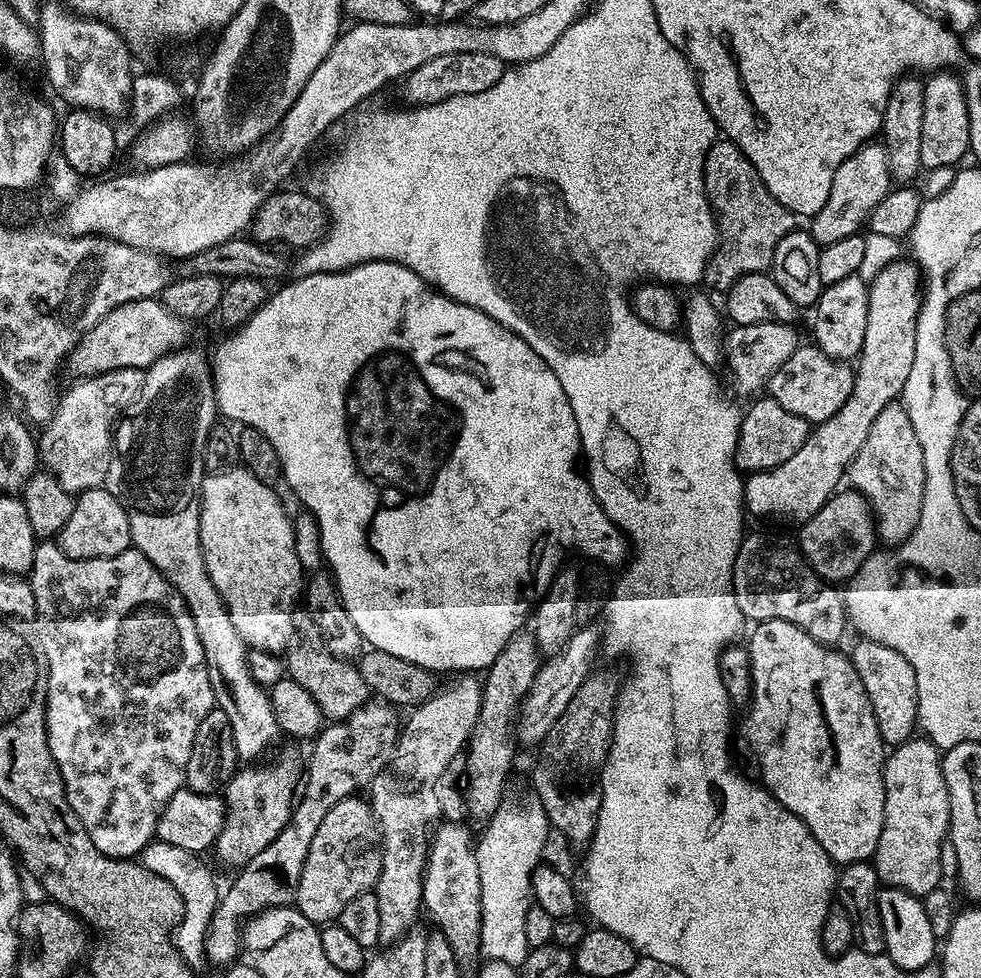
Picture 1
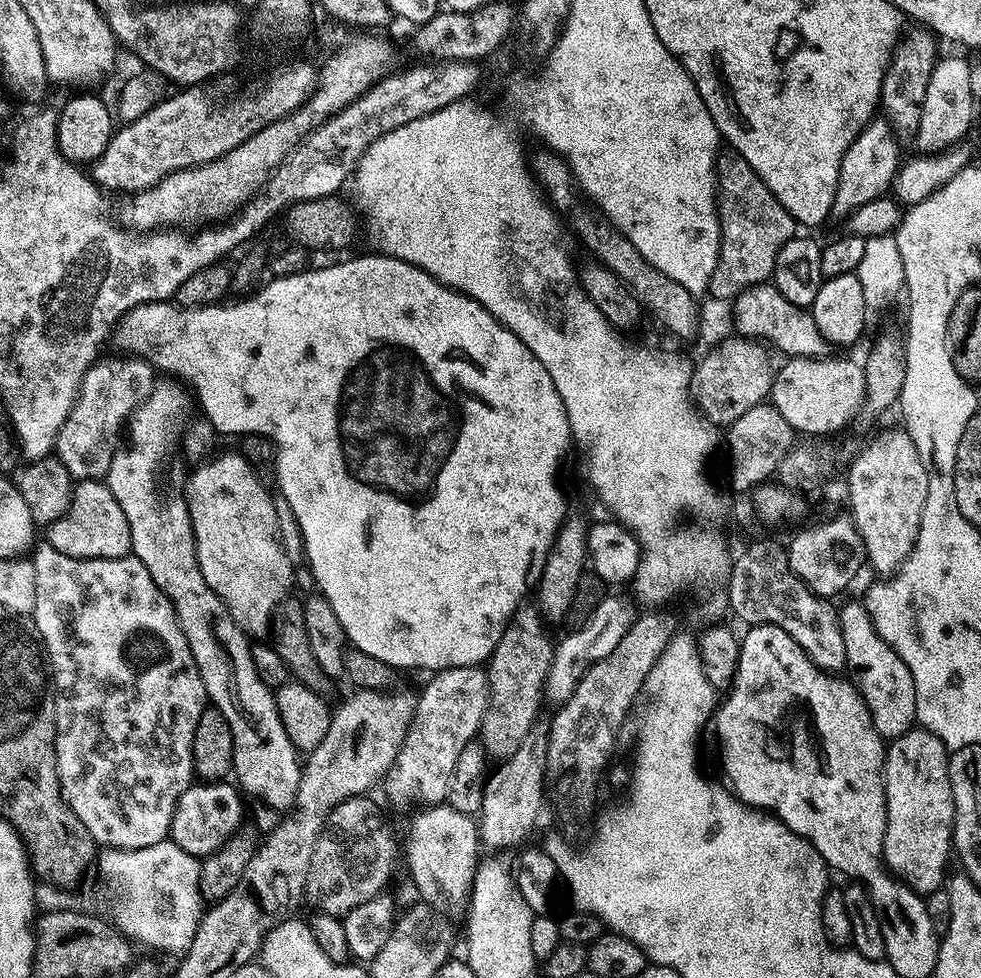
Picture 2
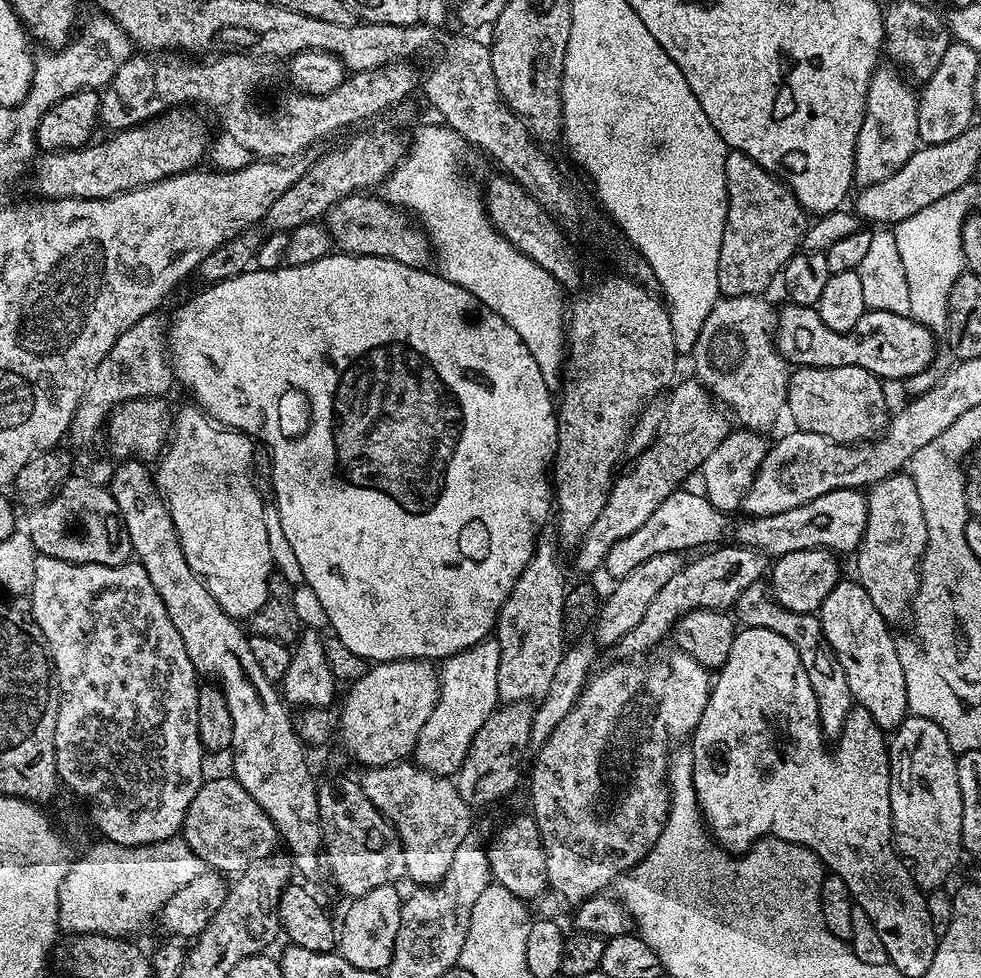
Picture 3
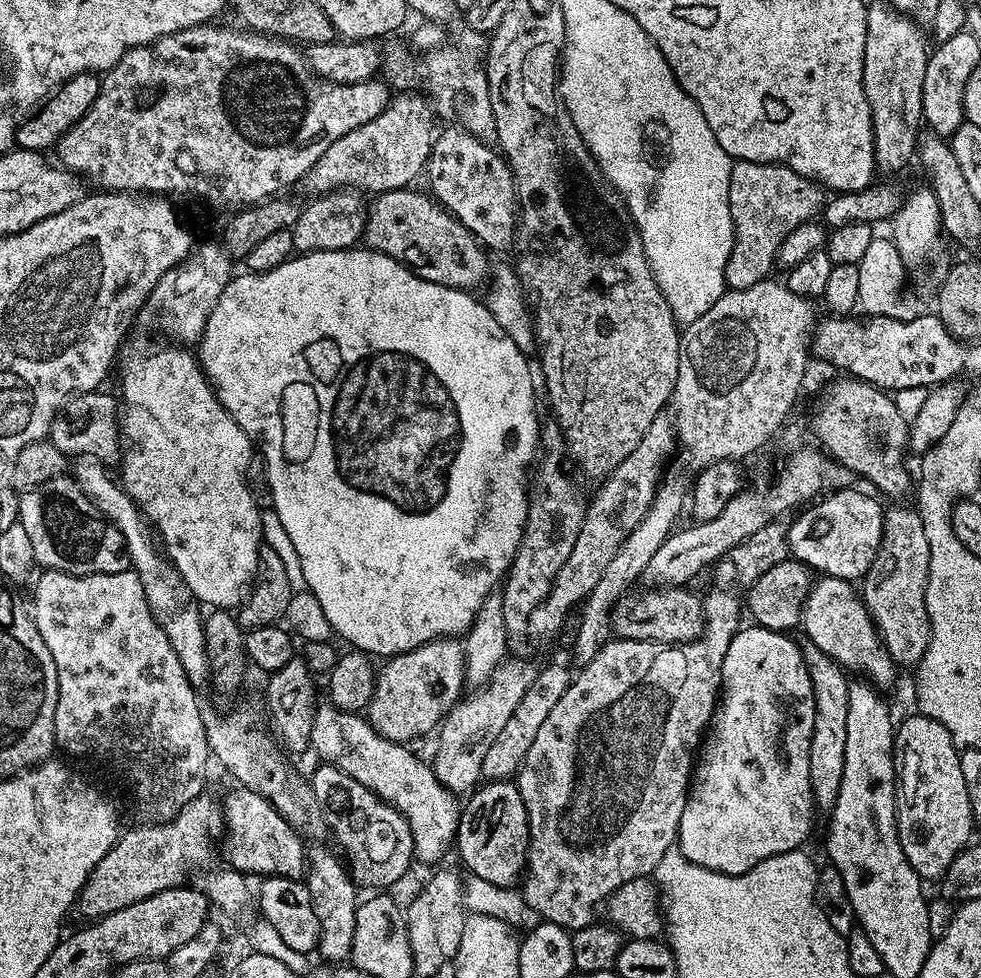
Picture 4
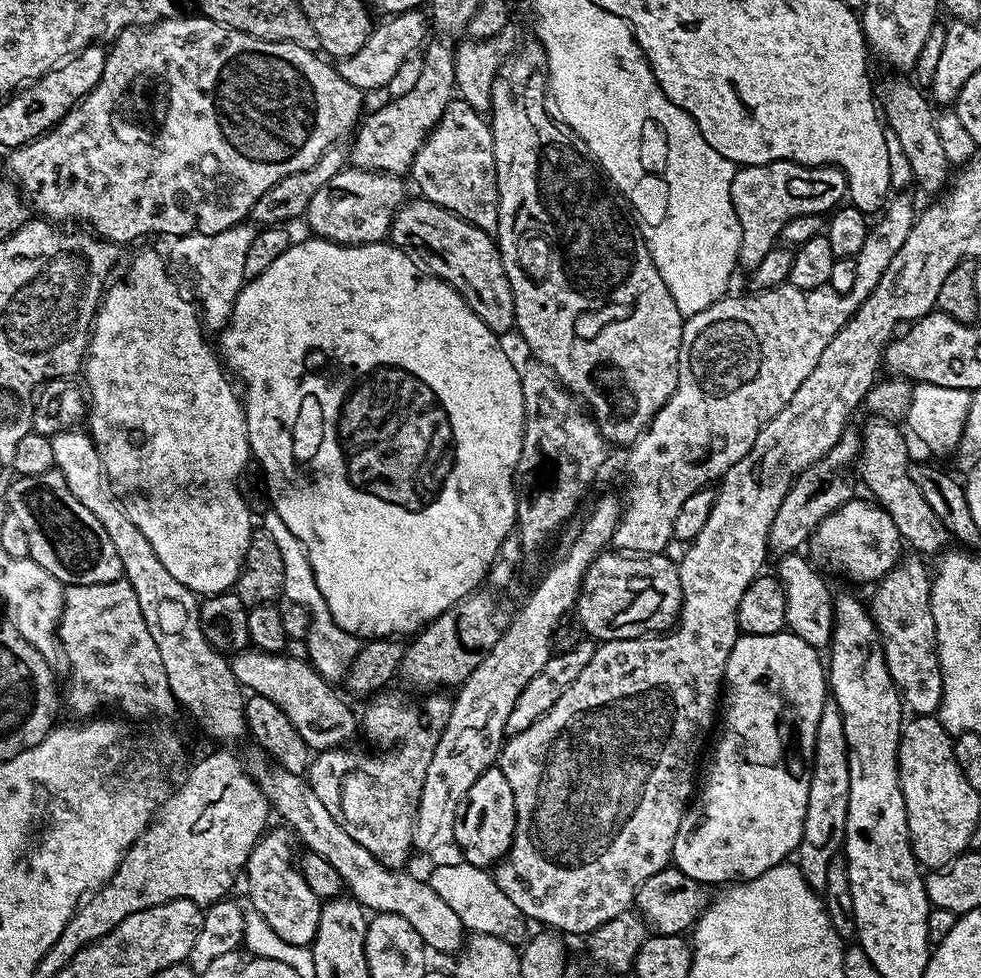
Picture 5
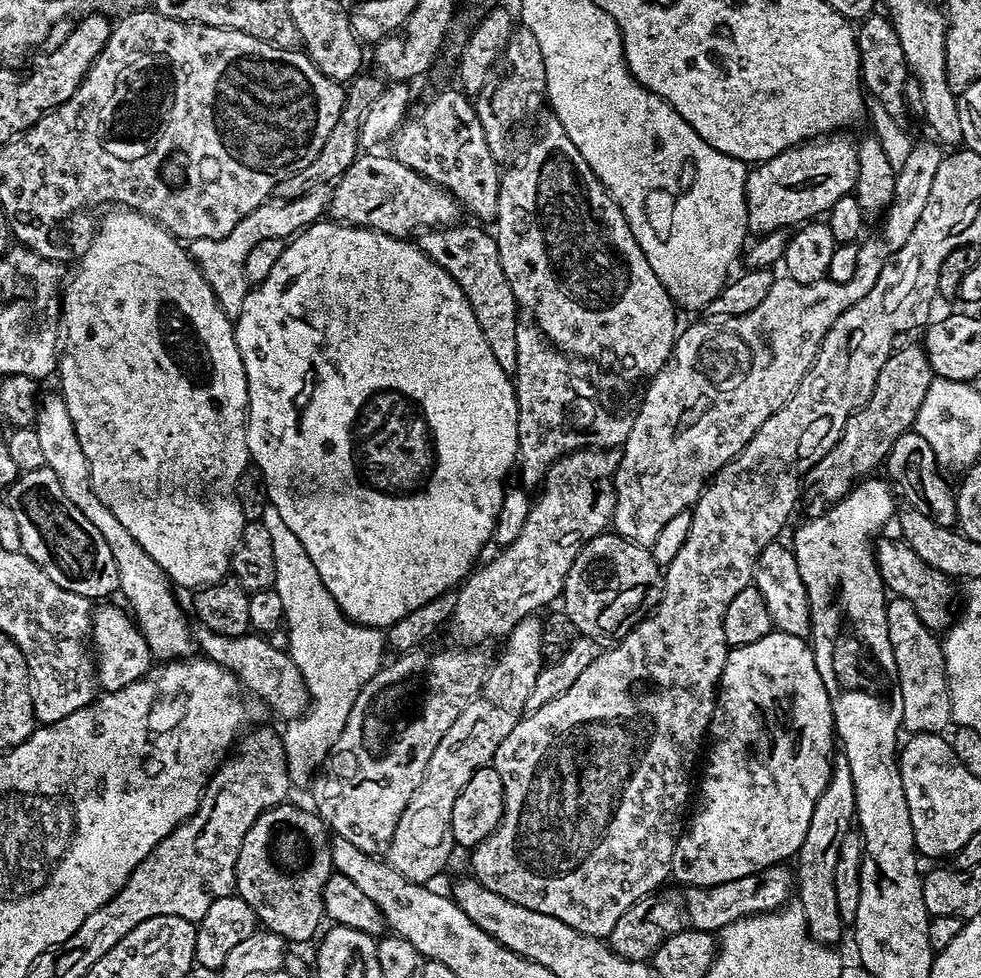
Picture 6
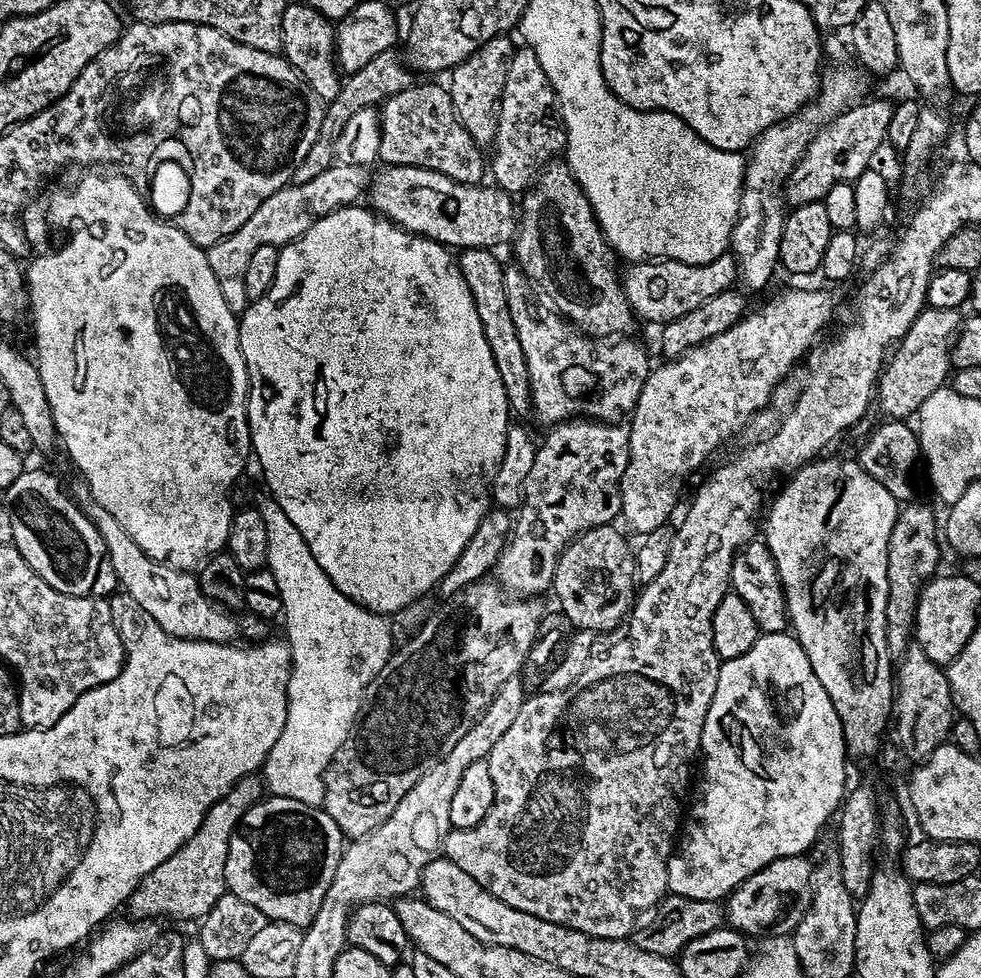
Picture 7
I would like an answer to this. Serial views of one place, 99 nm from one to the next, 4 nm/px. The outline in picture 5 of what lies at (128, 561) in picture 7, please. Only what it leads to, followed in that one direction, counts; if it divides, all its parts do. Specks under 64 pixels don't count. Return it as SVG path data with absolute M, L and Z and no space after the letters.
M245 650L235 653L231 657L230 663L234 678L240 684L240 687L262 698L270 698L270 702L277 704L286 714L286 718L290 718L294 730L298 730L298 734L302 734L302 738L308 743L309 749L327 750L347 745L349 743L347 740L355 732L358 732L357 713L356 716L352 713L351 706L332 689L335 687L325 680L322 674L316 672L308 660L290 658L287 654L277 652Z

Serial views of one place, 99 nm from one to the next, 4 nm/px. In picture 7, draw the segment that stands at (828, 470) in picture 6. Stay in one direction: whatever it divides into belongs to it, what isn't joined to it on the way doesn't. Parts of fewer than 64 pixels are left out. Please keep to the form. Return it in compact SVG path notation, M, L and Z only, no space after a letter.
M925 307L918 318L914 318L910 330L895 345L880 374L878 404L880 400L880 408L885 412L885 417L908 418L911 412L912 415L919 413L922 402L926 402L934 390L945 387L954 368L952 346L962 327L960 315L955 308Z

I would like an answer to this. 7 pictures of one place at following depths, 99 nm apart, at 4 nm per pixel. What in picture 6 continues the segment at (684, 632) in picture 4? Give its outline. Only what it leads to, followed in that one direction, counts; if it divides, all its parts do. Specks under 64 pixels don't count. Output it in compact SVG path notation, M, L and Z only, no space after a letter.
M605 530L593 540L585 540L562 593L564 612L580 636L619 638L631 632L659 604L664 595L661 564L652 557L651 547L635 544Z

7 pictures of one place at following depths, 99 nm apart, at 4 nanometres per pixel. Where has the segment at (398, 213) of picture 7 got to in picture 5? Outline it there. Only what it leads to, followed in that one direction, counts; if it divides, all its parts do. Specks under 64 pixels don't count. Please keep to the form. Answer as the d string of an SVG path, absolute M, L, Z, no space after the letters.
M345 166L326 186L321 186L310 201L306 213L308 228L312 231L309 233L335 244L381 243L391 233L394 218L406 203L402 181L399 175Z

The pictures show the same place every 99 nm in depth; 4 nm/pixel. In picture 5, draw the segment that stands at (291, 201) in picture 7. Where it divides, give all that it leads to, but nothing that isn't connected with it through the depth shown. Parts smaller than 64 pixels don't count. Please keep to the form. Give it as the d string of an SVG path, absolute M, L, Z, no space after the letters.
M241 222L222 230L218 234L194 234L179 237L172 248L172 256L176 260L184 260L192 280L196 283L198 311L202 317L205 333L219 334L230 322L234 314L234 302L244 289L246 277L246 253L250 250L250 242L254 242L257 229L251 223Z

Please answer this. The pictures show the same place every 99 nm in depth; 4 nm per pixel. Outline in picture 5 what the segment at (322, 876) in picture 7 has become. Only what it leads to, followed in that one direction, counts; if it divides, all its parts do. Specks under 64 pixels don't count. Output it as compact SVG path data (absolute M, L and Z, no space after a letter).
M279 826L280 828L273 827L271 830L265 831L264 835L261 836L260 840L254 847L252 847L252 853L250 854L250 858L248 859L248 866L246 869L246 880L248 876L248 896L250 899L250 906L254 911L262 916L270 924L271 930L274 930L278 937L284 939L286 942L293 944L294 946L304 946L311 945L312 939L316 937L316 931L318 930L318 918L320 917L320 905L321 901L314 894L314 890L310 890L310 886L306 886L306 878L302 878L302 874L300 873L300 869L298 867L297 861L294 859L294 852L292 856L292 840L294 844L294 836L291 831L287 827Z

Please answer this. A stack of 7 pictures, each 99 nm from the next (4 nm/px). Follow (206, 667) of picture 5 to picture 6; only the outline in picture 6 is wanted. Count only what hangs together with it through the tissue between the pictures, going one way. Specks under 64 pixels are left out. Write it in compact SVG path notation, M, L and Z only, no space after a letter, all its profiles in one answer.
M53 394L39 401L34 427L42 449L44 467L54 470L66 498L70 498L70 502L74 502L74 506L78 506L78 510L90 518L90 523L97 528L98 534L106 538L106 546L110 546L110 554L114 554L114 566L118 566L119 595L128 599L127 607L140 625L140 631L143 632L153 657L164 662L191 657L194 652L193 625L186 612L184 617L184 612L172 593L173 585L158 562L154 562L154 558L150 558L150 554L146 554L146 550L134 542L130 530L126 530L126 526L122 526L122 522L118 522L110 510L106 510L102 498L94 494L90 466L86 462L86 454L82 454L82 446L78 446L78 434L74 434L74 422L70 422L70 410L66 410L63 396Z

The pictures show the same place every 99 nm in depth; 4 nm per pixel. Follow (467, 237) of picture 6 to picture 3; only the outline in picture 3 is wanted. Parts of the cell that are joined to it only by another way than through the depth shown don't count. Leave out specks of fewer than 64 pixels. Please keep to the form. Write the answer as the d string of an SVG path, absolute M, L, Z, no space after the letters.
M374 194L350 195L330 206L326 227L335 247L349 256L381 256L402 262L402 266L428 268L434 260L428 233L405 209L388 203L379 195L370 195Z

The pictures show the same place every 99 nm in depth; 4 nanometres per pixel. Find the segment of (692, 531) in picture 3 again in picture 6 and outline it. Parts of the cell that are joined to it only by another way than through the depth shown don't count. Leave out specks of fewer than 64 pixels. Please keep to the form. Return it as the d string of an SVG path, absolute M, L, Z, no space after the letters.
M881 539L875 545L876 565L884 580L885 589L899 599L911 602L928 628L937 634L943 633L954 623L952 603L956 600L957 585L953 577L942 574L942 570L934 570L926 562L922 562L922 558L918 558L918 554L914 554L914 550L910 550L910 546L903 539L895 539Z

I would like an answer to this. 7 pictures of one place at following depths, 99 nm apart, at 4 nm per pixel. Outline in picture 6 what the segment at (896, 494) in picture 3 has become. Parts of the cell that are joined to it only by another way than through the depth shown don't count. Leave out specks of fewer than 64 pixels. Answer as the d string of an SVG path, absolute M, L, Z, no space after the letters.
M899 598L889 599L886 610L886 626L890 634L890 646L894 650L894 666L898 670L898 686L902 690L903 731L908 734L917 732L943 733L945 731L943 728L947 724L951 725L953 718L941 637L928 628L926 622L922 622L918 610L914 608L911 602Z

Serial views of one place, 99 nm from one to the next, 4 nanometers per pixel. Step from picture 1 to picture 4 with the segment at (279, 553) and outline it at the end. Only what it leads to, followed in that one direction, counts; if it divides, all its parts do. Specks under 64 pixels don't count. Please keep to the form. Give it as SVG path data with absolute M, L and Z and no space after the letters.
M176 346L180 348L156 348L153 352L148 352L144 356L144 352L140 348L132 348L128 352L128 357L124 360L124 365L120 368L120 392L119 395L122 397L122 432L125 437L128 436L132 439L132 445L127 445L126 451L123 453L122 456L122 463L119 465L120 468L120 476L119 479L122 481L122 487L125 492L128 493L128 497L136 502L136 507L140 509L141 513L149 521L152 520L156 523L156 528L160 531L160 536L164 539L164 546L168 550L166 551L167 559L170 561L171 567L174 569L177 576L183 580L185 587L189 588L192 592L192 595L196 597L197 601L201 605L211 606L213 609L216 610L236 610L239 609L240 605L244 603L245 600L248 598L249 592L252 590L252 582L256 579L256 567L258 566L258 554L260 553L260 549L262 547L262 533L260 531L260 513L261 509L256 507L256 503L254 502L254 498L250 494L250 490L248 489L248 482L244 478L244 471L246 470L246 466L250 462L250 458L254 455L254 444L253 441L249 438L249 436L242 431L242 429L237 426L234 422L234 418L226 411L226 409L222 406L222 402L218 402L218 398L216 397L216 391L212 388L212 383L208 380L207 376L204 374L203 368L200 366L199 359L195 355L192 356L190 353L187 352L187 347L184 346Z

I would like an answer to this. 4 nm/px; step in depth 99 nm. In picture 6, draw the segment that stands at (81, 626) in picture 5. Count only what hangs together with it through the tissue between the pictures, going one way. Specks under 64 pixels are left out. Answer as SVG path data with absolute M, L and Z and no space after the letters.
M112 602L101 603L93 611L90 644L94 649L99 687L104 692L117 692L135 680L143 680L149 668L153 667L154 657L135 619L123 607L120 609L118 605L108 603Z

